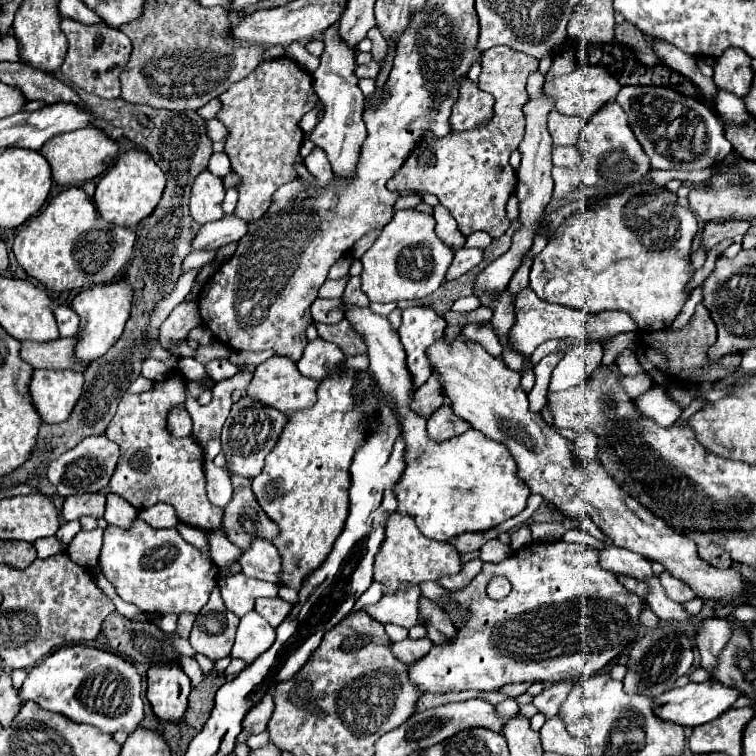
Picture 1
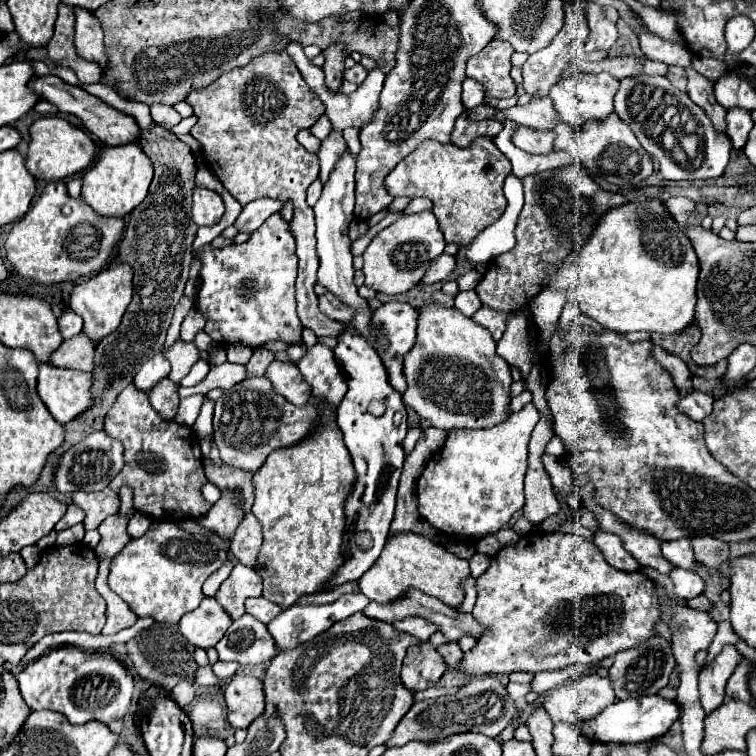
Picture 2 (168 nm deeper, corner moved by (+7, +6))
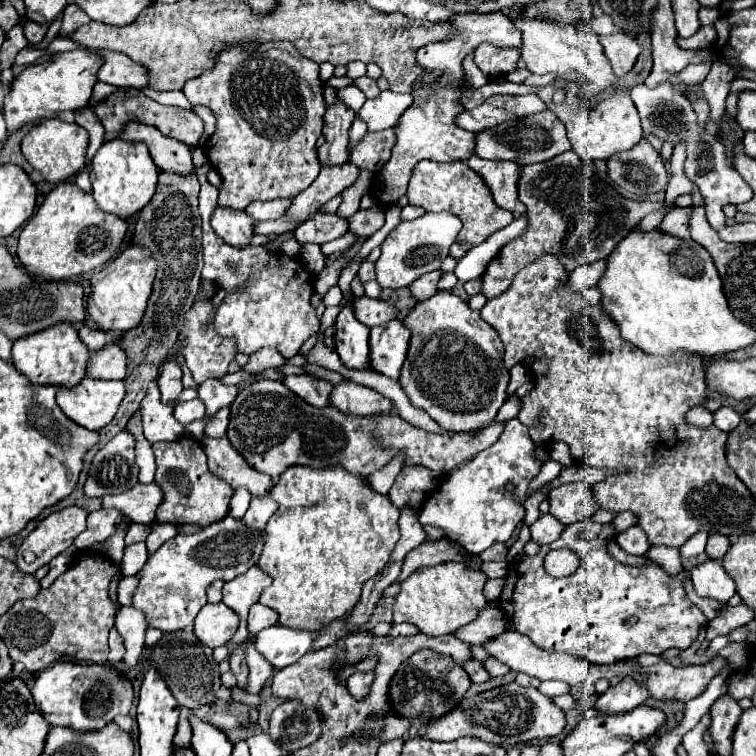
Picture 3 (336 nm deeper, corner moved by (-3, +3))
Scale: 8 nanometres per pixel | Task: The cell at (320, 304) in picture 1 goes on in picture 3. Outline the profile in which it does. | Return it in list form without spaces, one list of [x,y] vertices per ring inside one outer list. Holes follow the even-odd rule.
[[[362,296],[354,302],[356,308],[356,318],[366,324],[368,328],[374,328],[378,324],[386,324],[394,318],[398,318],[398,310],[394,304],[390,302],[382,302],[382,300],[374,300],[368,296]]]

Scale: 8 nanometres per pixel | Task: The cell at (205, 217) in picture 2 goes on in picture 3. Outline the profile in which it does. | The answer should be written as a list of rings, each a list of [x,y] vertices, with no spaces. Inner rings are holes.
[[[216,208],[212,214],[212,228],[214,232],[230,246],[244,248],[252,242],[254,236],[254,220],[242,210],[230,208]]]

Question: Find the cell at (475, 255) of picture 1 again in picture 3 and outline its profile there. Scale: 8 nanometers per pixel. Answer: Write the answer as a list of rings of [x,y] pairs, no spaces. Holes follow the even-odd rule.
[[[428,272],[426,276],[420,276],[418,280],[414,280],[414,286],[410,286],[410,296],[416,300],[426,300],[436,292],[436,282],[440,280],[442,272]]]

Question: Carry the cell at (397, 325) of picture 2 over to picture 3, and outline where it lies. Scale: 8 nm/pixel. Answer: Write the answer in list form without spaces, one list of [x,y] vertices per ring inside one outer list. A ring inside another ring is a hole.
[[[390,320],[370,330],[370,368],[398,380],[400,368],[406,358],[410,342],[410,330],[402,320]]]

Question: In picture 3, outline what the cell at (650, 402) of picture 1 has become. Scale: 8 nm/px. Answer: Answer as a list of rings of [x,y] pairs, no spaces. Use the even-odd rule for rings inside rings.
[[[720,408],[714,412],[714,426],[720,428],[722,432],[732,432],[740,424],[740,414],[734,408]]]

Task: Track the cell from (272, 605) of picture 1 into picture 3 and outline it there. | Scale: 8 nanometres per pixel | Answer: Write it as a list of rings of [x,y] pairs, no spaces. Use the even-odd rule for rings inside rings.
[[[254,604],[250,608],[248,614],[248,634],[258,634],[260,630],[278,624],[278,614],[274,614],[274,610],[262,606],[262,604]]]

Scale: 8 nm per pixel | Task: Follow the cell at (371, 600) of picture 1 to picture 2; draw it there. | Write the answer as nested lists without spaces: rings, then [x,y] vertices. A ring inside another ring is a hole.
[[[358,591],[358,593],[346,593],[346,595],[342,595],[338,601],[330,603],[330,605],[320,605],[320,607],[316,607],[316,605],[306,605],[306,607],[302,607],[302,605],[292,605],[292,607],[288,607],[286,611],[282,611],[282,613],[276,617],[276,621],[270,621],[270,623],[268,623],[268,631],[272,633],[272,637],[276,639],[276,645],[278,645],[282,651],[294,649],[296,645],[300,645],[300,643],[304,643],[304,641],[310,641],[310,639],[314,639],[318,633],[330,629],[332,623],[342,621],[344,617],[348,617],[348,615],[352,615],[352,613],[364,611],[364,607],[366,607],[368,603],[370,603],[368,597],[364,597],[364,593]]]

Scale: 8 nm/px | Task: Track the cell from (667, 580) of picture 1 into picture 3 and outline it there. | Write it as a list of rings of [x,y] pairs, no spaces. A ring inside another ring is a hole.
[[[706,560],[704,564],[698,564],[690,570],[692,584],[696,594],[714,598],[722,604],[726,604],[736,594],[736,584],[722,568],[720,560]]]

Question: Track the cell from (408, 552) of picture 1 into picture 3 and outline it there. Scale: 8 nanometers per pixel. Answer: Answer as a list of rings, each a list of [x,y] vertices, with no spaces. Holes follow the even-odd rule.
[[[444,562],[438,568],[416,570],[400,586],[400,594],[394,604],[394,622],[414,624],[426,636],[454,634],[458,628],[478,618],[478,612],[488,604],[482,588],[488,576],[484,572],[468,570],[460,562]]]

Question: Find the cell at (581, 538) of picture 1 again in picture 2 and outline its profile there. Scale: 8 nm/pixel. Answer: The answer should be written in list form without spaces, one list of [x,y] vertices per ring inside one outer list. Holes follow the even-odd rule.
[[[596,531],[594,539],[592,539],[598,549],[602,551],[604,559],[614,567],[620,569],[624,573],[634,573],[640,569],[640,565],[634,561],[634,557],[630,553],[624,553],[624,547],[620,543],[620,539],[612,533],[604,533],[604,531]]]

